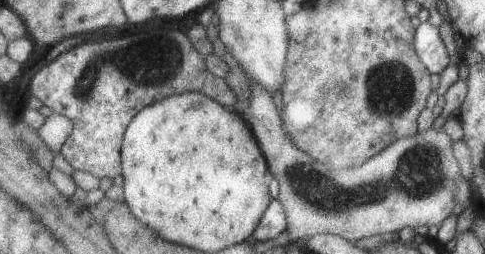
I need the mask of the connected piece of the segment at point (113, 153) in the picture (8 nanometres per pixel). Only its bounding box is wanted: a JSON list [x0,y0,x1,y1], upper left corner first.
[30,29,239,180]

